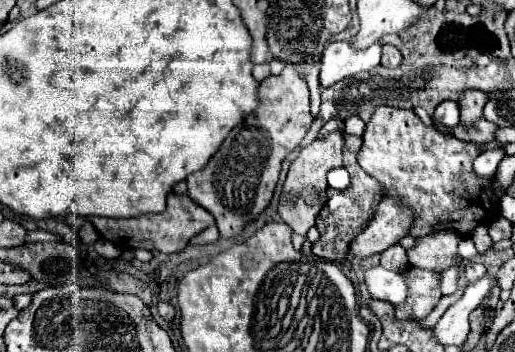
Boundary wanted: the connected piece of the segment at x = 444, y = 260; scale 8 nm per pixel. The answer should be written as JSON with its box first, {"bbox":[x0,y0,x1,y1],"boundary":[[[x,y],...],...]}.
{"bbox":[407,232,463,272],"boundary":[[[433,232],[429,236],[423,236],[417,240],[415,248],[407,250],[409,264],[421,270],[441,272],[457,258],[457,244],[463,236],[457,232]]]}

